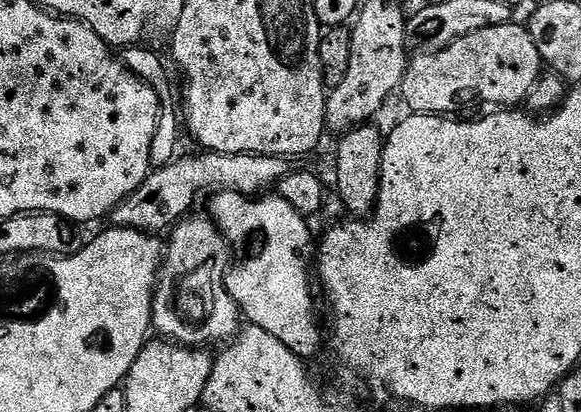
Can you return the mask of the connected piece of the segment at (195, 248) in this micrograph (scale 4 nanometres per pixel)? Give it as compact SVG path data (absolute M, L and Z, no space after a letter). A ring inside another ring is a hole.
M196 215L188 217L171 230L172 235L170 241L167 240L162 267L155 284L151 319L153 328L157 332L160 331L161 338L195 349L210 345L206 343L222 341L226 343L233 340L242 325L241 311L232 300L225 283L226 272L229 271L232 263L231 244L219 233L213 220L205 218L196 217ZM174 271L182 275L182 295L178 295L178 299L174 299ZM190 271L214 271L214 275L210 275L209 279L212 309L209 311L208 318L200 326L191 326L188 320L182 319L182 315L186 315L186 291L190 291ZM174 303L178 303L178 307L174 307Z

